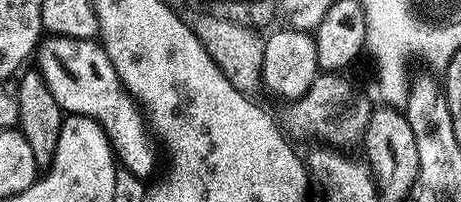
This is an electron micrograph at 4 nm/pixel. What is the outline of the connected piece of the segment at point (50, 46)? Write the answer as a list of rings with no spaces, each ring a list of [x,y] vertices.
[[[49,35],[41,39],[34,60],[40,63],[39,74],[46,86],[50,86],[50,94],[54,94],[54,102],[58,102],[61,112],[96,120],[108,135],[115,159],[123,167],[125,164],[136,176],[151,174],[154,156],[141,109],[125,92],[110,58],[95,39],[71,40],[65,36]]]

